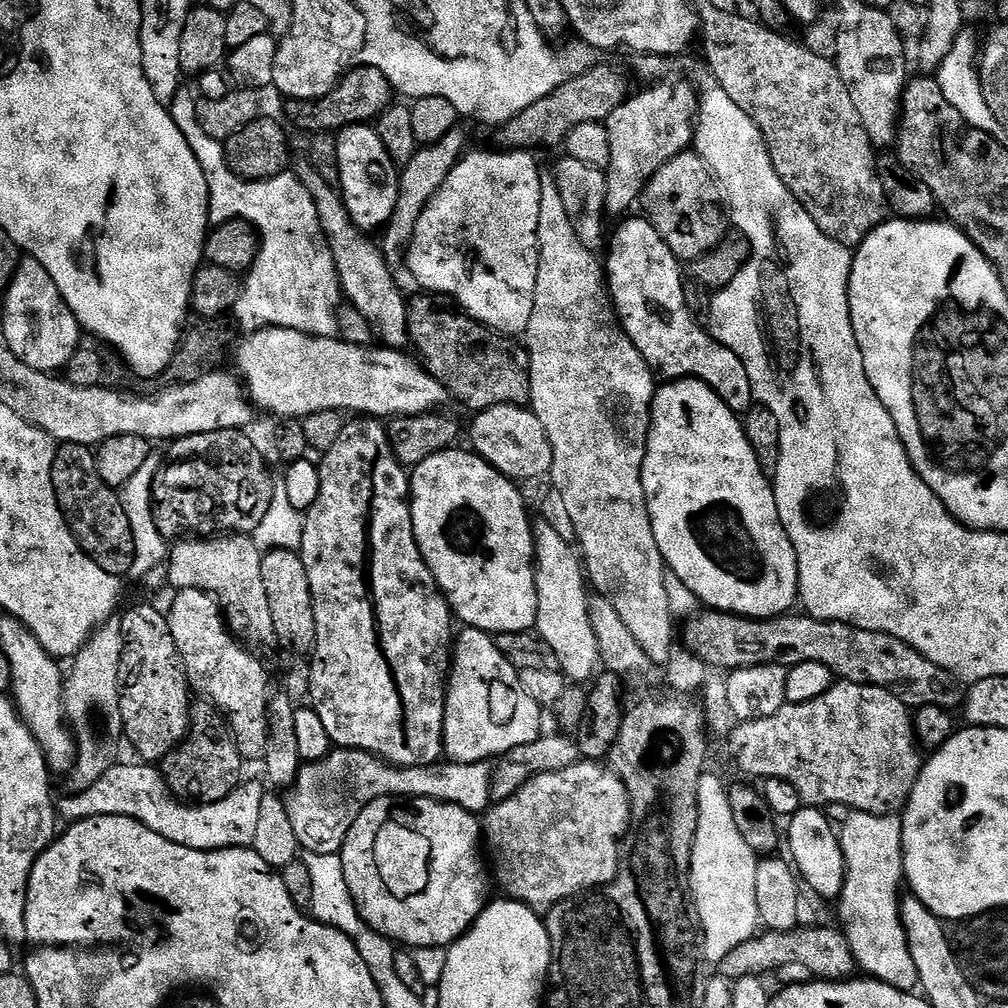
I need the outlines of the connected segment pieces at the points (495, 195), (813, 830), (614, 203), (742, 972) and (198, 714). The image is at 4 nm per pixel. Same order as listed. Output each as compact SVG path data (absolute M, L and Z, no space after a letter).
M469 151L457 162L454 170L450 170L438 194L428 203L422 218L418 218L406 265L425 293L439 294L444 298L456 296L455 303L479 324L485 324L497 334L516 338L527 333L530 314L534 314L540 257L538 206L542 202L542 168L531 151L495 151Z
M804 806L790 817L787 824L786 848L788 844L789 852L787 855L790 857L799 879L806 885L807 891L815 894L821 901L832 900L835 896L837 899L844 891L846 866L840 837L833 823L827 819L819 807Z
M688 80L653 83L645 92L629 95L607 120L610 166L606 170L606 213L624 218L643 197L644 187L670 158L693 147L698 119L698 88Z
M797 926L789 932L761 931L752 939L734 946L726 958L718 965L718 972L729 982L741 980L743 976L763 977L764 972L779 973L782 966L801 965L810 970L813 978L820 982L839 982L853 979L857 975L856 958L850 950L850 942L839 927Z
M200 698L191 705L184 739L169 756L159 761L158 767L177 801L195 806L218 802L236 789L238 777L232 764L241 763L241 760L232 731L228 729L228 721L213 704Z

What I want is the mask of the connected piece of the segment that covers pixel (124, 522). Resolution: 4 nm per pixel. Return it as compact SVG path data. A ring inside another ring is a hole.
M64 446L59 449L59 458L52 467L52 481L56 495L64 498L67 492L76 492L76 500L80 508L64 508L64 517L79 542L81 550L91 556L106 574L127 577L132 571L132 563L136 560L136 543L130 526L130 518L126 518L126 510L120 501L120 494L117 489L108 488L95 478L90 478L84 472L76 473L80 464L72 460L76 456L77 449L72 446Z

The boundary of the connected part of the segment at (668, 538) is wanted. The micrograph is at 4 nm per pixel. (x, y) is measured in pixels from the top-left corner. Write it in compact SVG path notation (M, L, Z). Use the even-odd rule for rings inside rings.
M691 378L664 382L657 387L656 396L652 399L652 425L648 435L648 449L642 466L642 490L646 494L650 522L654 526L654 542L658 542L658 550L662 554L667 571L673 572L700 600L701 605L718 612L732 612L735 616L749 616L751 620L770 620L774 616L782 616L797 607L800 595L800 575L798 574L798 554L794 554L794 546L788 537L788 531L782 526L782 518L778 518L778 502L773 481L762 470L754 450L744 433L741 417L722 402L722 398L708 384Z

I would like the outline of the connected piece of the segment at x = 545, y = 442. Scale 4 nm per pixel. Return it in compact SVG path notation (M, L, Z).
M507 404L506 406L494 406L485 412L475 413L472 420L472 444L476 455L480 456L487 464L494 466L503 476L509 476L511 480L523 482L523 480L536 480L539 476L547 477L552 471L554 462L554 450L550 446L550 438L546 438L546 430L542 430L542 422L532 413L531 407L519 404Z

